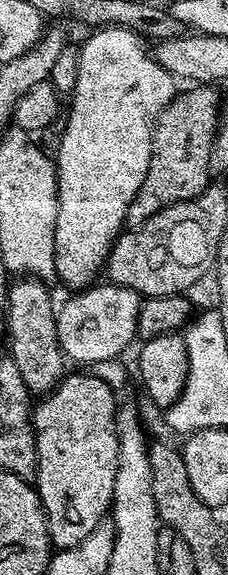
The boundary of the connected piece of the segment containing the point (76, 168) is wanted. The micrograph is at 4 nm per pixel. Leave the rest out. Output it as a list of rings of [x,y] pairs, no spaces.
[[[110,25],[107,27],[97,28],[89,32],[89,37],[85,39],[84,46],[79,46],[78,52],[78,79],[76,86],[72,89],[70,100],[72,100],[72,110],[68,113],[68,122],[64,125],[64,134],[60,137],[60,146],[54,152],[56,162],[56,182],[58,183],[58,219],[54,227],[54,267],[56,268],[57,278],[69,285],[69,290],[83,291],[101,276],[108,260],[108,253],[112,250],[112,244],[120,236],[128,220],[128,208],[130,203],[138,195],[138,187],[142,187],[142,179],[146,179],[146,171],[150,167],[150,155],[152,154],[152,130],[155,126],[160,113],[170,104],[173,97],[178,92],[177,78],[166,71],[156,62],[155,56],[150,52],[150,45],[144,37],[135,33],[134,30],[124,29],[120,25]]]

